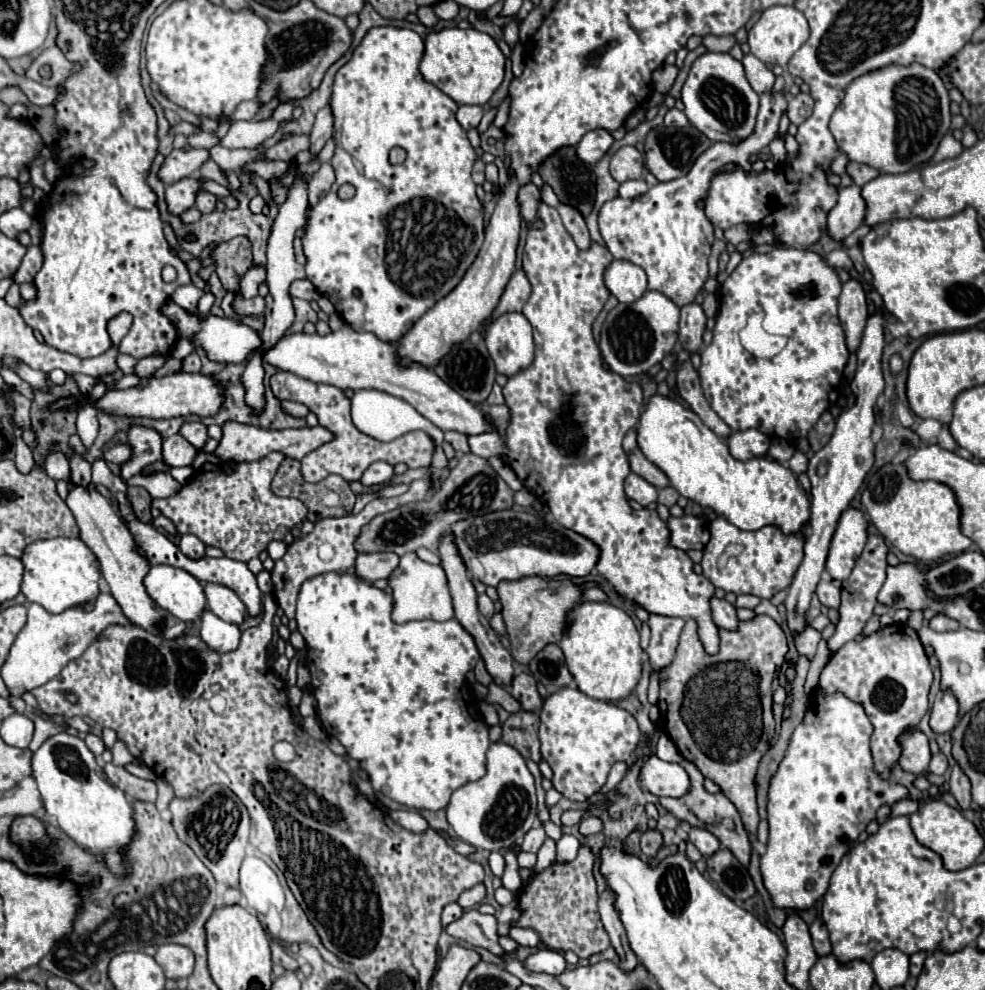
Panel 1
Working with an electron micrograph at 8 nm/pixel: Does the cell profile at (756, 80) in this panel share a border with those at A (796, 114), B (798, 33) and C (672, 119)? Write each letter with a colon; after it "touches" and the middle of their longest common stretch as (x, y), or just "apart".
A: apart
B: touches (758, 58)
C: apart

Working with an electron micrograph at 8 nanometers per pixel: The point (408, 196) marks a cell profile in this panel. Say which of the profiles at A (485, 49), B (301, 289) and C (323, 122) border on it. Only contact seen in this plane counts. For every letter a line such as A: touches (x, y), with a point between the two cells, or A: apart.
A: touches (429, 82)
B: touches (312, 284)
C: touches (333, 118)

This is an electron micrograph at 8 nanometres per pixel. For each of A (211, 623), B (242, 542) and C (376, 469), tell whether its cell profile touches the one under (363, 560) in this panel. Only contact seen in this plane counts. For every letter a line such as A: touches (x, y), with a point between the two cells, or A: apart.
A: apart
B: apart
C: apart

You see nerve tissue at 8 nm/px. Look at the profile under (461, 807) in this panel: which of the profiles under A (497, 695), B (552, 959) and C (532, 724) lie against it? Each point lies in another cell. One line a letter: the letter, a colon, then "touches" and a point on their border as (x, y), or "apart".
A: apart
B: apart
C: touches (514, 747)

